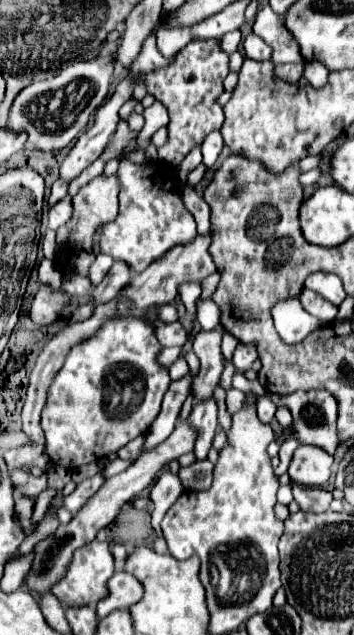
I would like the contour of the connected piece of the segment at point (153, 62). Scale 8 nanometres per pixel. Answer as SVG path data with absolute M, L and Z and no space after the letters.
M157 28L153 31L153 34L147 37L145 44L143 44L143 50L139 54L139 58L133 62L133 66L129 68L129 76L131 80L135 80L139 74L147 74L151 70L157 70L157 68L165 68L169 66L173 60L175 60L175 55L172 58L163 58L163 54L159 54L156 45L156 31Z

